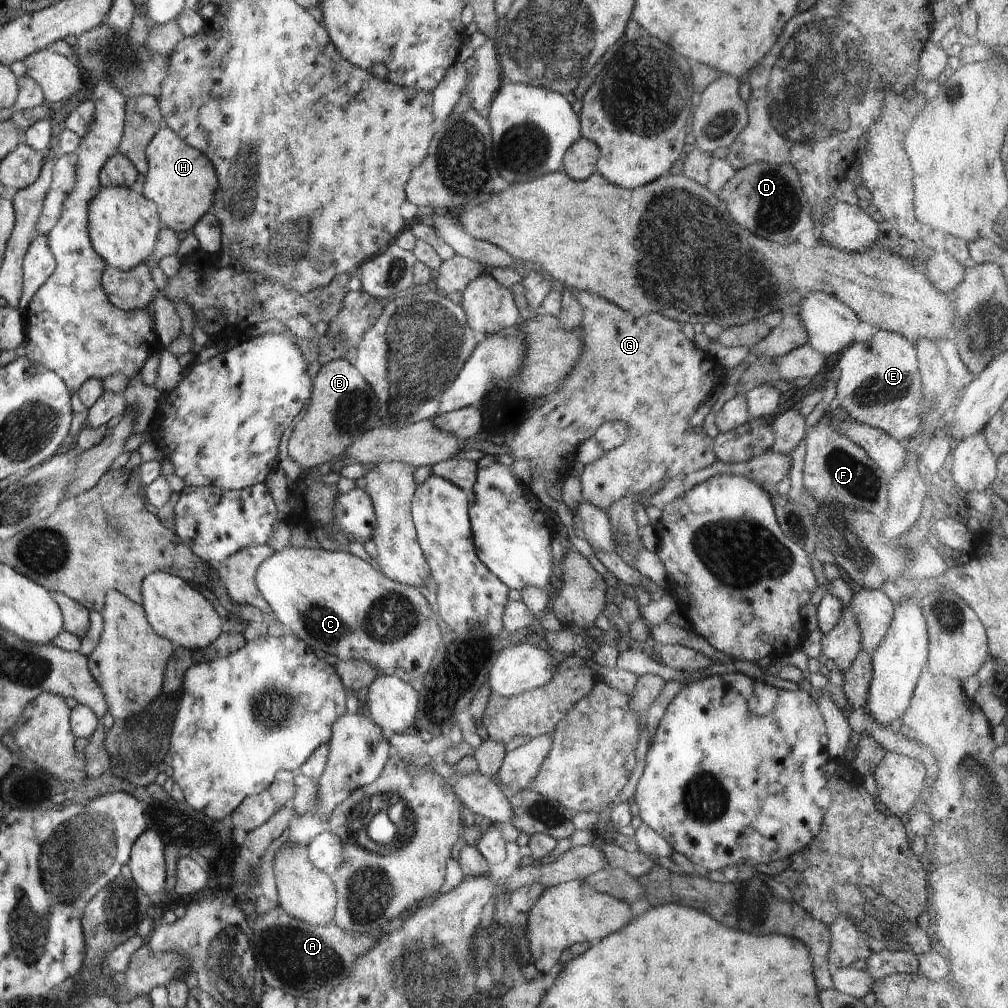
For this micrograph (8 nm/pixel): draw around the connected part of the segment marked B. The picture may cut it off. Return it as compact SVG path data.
M345 358L324 363L316 376L313 377L313 389L308 410L294 428L289 439L290 458L301 464L305 470L316 468L325 462L334 463L335 458L342 452L346 452L346 449L359 434L380 424L378 412L377 396L355 365L350 364L350 361Z

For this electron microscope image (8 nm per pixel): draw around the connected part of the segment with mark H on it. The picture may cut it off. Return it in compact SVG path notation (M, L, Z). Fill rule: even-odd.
M160 128L146 150L150 168L144 176L140 190L148 200L154 201L166 229L175 233L193 226L214 206L219 179L215 165L200 149L184 141L174 130Z

